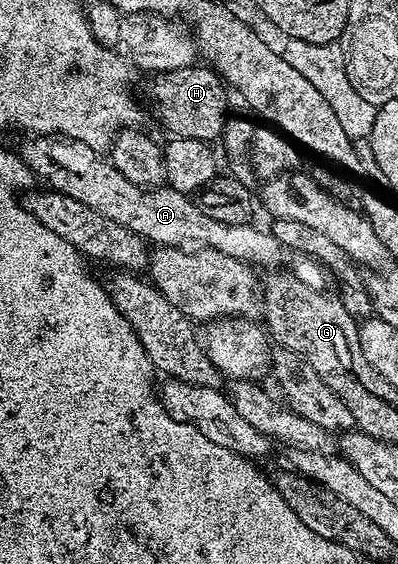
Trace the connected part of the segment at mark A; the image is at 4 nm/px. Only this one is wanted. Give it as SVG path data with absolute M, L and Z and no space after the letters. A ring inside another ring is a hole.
M38 135L25 139L28 140L25 141L24 148L19 148L18 154L33 176L44 182L41 184L47 185L51 190L62 193L66 197L74 197L74 201L82 201L82 205L90 205L90 209L102 213L102 217L110 217L110 221L130 229L149 244L152 242L152 245L180 247L187 244L184 242L189 239L192 242L189 244L212 247L216 251L221 251L223 255L228 255L232 259L240 259L241 262L249 265L261 263L264 267L272 267L268 269L279 268L276 266L283 261L284 255L286 256L279 241L267 230L259 231L258 228L252 227L253 225L231 227L214 221L206 217L206 213L202 213L202 209L196 206L189 196L182 194L181 191L175 191L173 187L157 185L151 189L145 189L134 185L134 181L126 181L126 177L122 177L122 173L118 173L118 169L113 167L105 156L103 159L95 151L97 148L93 144L83 143L80 139L65 139L54 135Z

